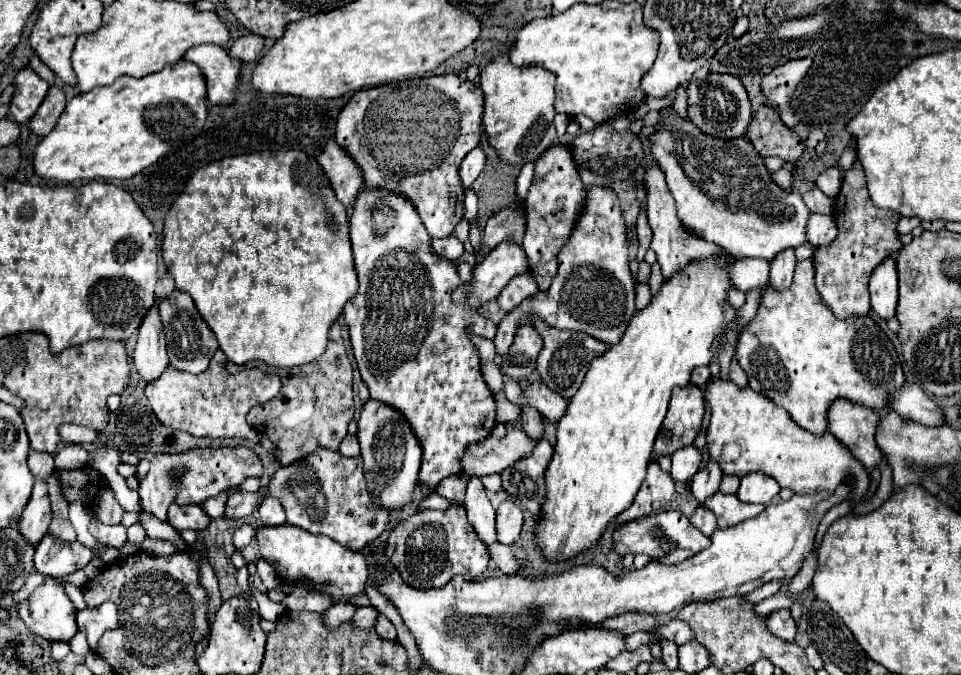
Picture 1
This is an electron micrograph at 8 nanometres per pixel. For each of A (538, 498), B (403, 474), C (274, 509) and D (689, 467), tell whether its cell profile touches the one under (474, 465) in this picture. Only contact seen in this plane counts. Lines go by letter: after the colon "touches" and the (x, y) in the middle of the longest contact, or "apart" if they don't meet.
A: touches (522, 459)
B: apart
C: apart
D: apart

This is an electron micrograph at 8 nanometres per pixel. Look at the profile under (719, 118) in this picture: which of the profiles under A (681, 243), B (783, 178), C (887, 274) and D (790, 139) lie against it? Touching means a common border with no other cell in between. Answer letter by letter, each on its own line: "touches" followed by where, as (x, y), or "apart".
A: apart
B: apart
C: apart
D: touches (751, 119)

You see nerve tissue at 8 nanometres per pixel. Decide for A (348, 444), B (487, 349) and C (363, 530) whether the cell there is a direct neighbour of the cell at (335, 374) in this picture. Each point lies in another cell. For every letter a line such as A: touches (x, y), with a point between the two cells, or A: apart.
A: touches (341, 442)
B: apart
C: touches (310, 453)

